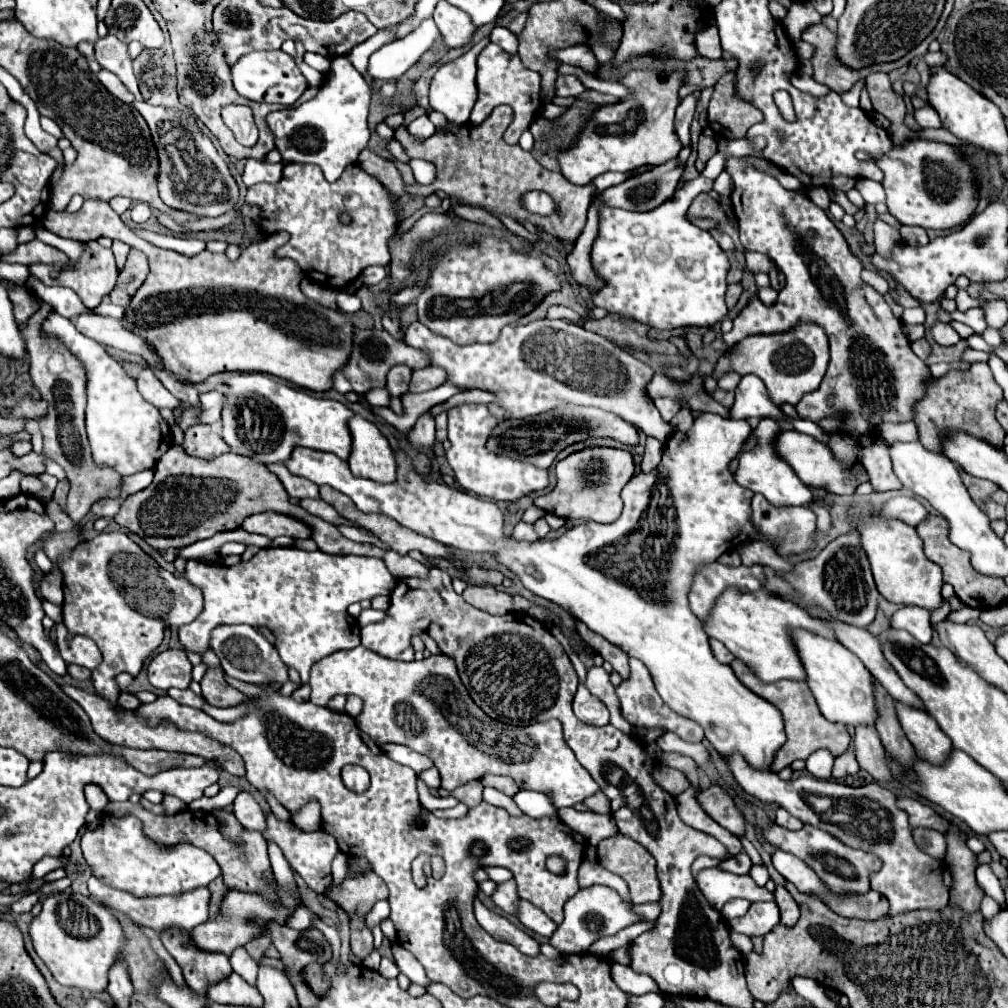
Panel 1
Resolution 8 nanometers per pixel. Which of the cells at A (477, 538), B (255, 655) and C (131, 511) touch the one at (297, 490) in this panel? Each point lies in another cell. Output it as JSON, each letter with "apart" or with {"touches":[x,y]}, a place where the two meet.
{"A":{"touches":[300,475]},"B":"apart","C":{"touches":[280,480]}}

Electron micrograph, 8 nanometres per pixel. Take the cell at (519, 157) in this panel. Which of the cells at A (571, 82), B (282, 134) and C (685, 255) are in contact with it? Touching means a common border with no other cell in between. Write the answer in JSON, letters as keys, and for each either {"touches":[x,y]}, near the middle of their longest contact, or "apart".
{"A":"apart","B":{"touches":[359,153]},"C":{"touches":[593,192]}}

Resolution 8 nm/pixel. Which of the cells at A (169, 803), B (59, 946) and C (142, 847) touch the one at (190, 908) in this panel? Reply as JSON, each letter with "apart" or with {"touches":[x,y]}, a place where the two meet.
{"A":"apart","B":{"touches":[100,902]},"C":{"touches":[145,896]}}

